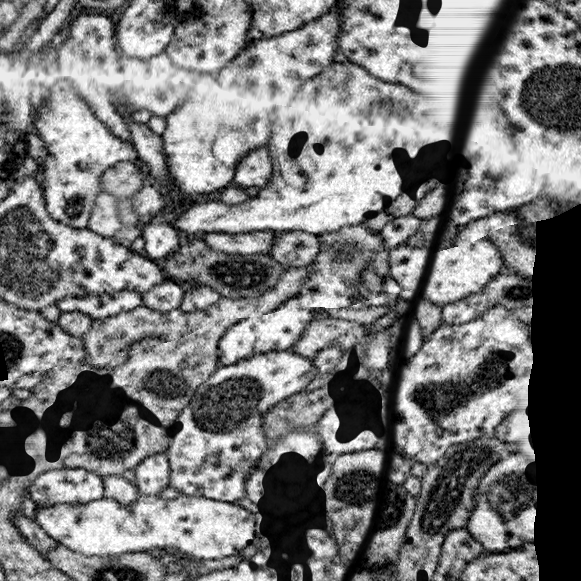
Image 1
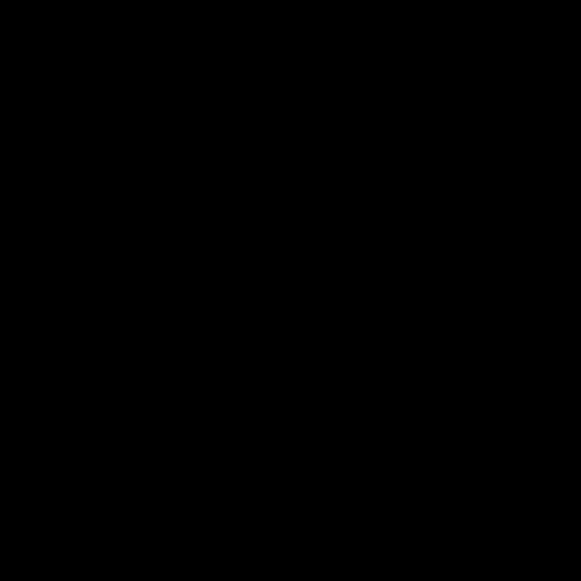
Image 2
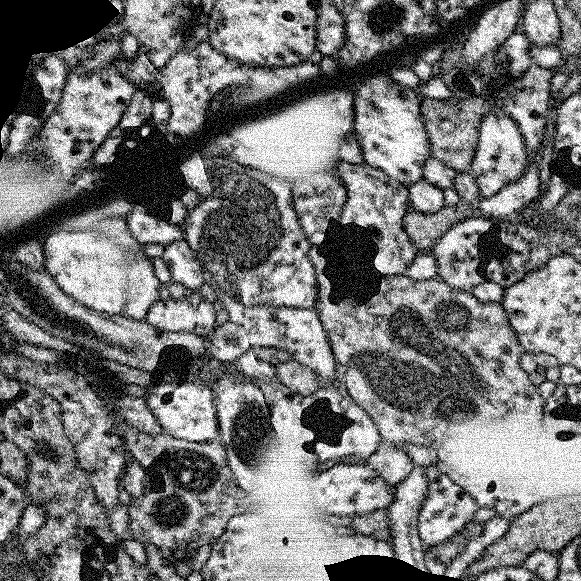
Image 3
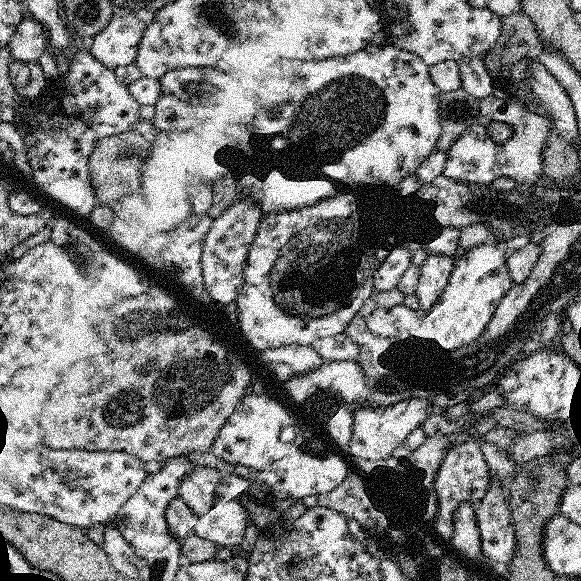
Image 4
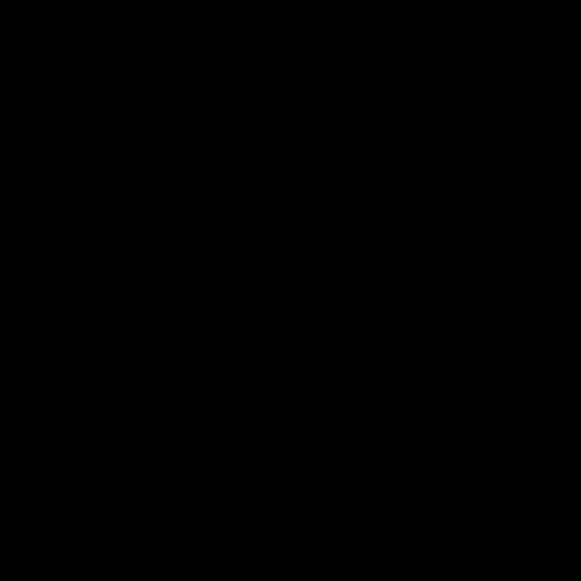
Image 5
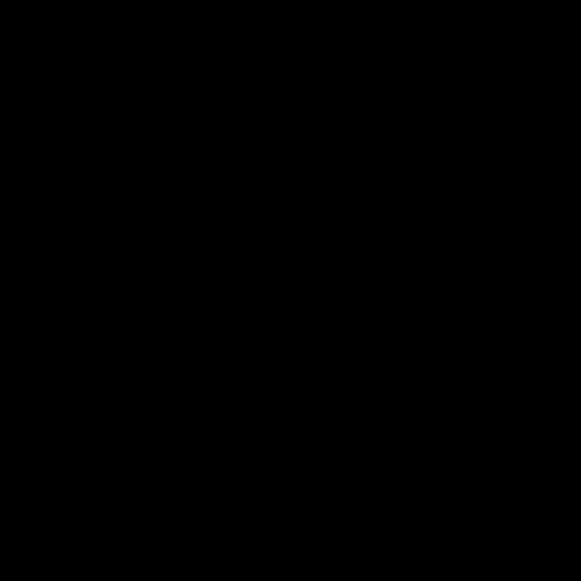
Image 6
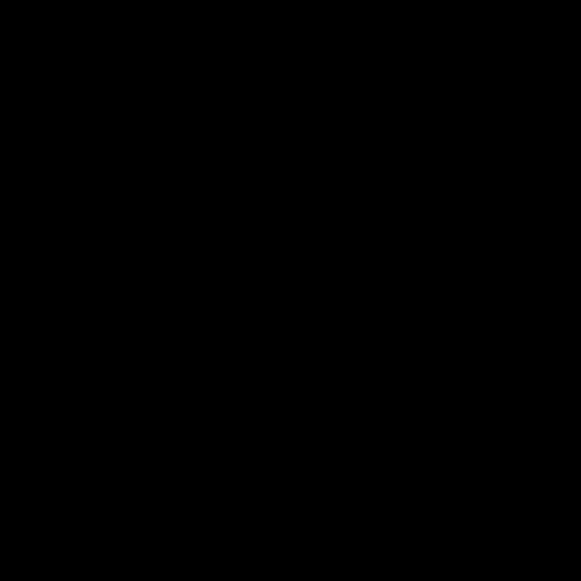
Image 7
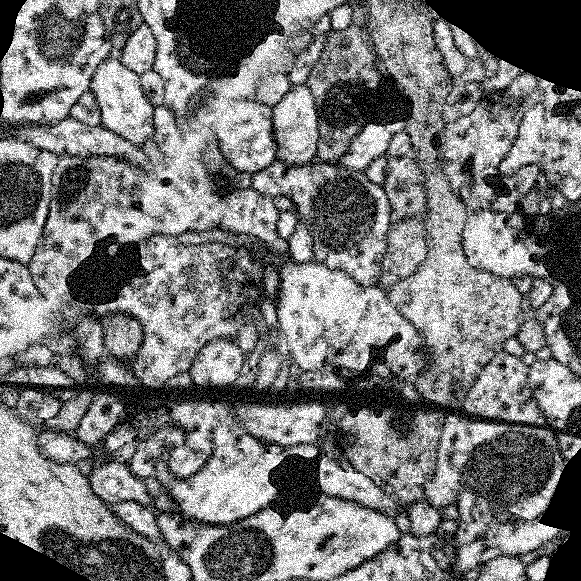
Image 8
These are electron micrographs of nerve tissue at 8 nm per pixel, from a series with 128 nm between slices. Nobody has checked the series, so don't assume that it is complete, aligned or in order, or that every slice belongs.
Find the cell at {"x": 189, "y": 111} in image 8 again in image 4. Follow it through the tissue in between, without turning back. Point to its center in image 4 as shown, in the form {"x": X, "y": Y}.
{"x": 114, "y": 167}

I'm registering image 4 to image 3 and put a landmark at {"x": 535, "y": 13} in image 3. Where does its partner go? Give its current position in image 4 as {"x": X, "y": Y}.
{"x": 31, "y": 47}

